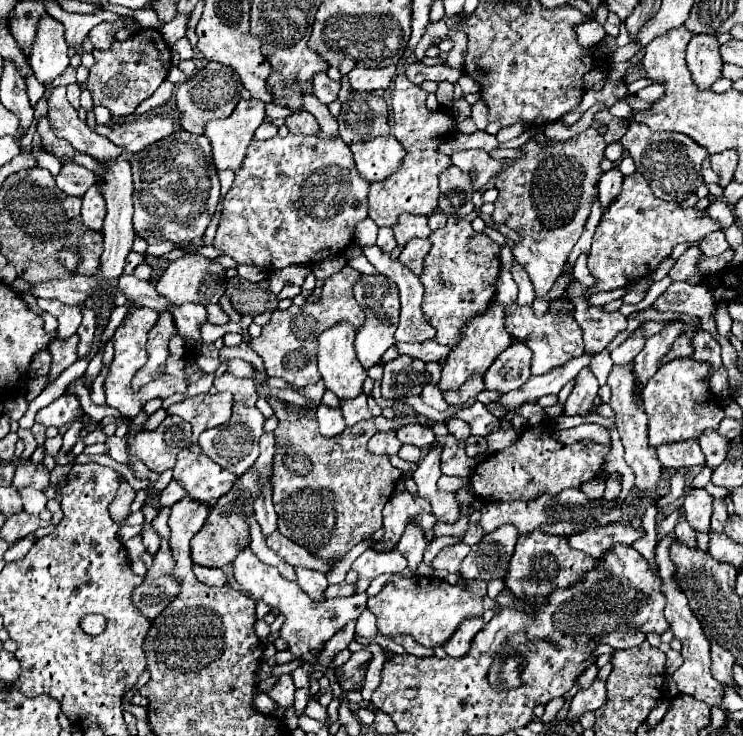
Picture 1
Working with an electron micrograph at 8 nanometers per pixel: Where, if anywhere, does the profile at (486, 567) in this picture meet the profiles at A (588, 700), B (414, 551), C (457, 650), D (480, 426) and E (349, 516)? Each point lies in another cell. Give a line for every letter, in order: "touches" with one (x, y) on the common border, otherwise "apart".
A: apart
B: apart
C: apart
D: apart
E: apart

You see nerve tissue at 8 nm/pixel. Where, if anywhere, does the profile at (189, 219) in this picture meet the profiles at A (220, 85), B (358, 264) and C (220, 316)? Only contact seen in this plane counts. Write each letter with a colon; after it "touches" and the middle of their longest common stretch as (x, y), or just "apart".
A: touches (190, 132)
B: apart
C: apart

